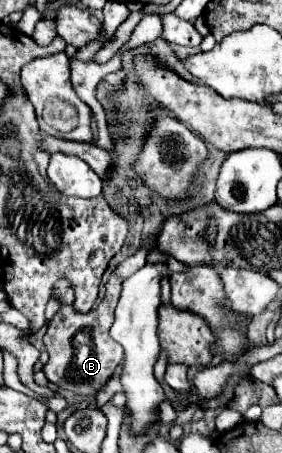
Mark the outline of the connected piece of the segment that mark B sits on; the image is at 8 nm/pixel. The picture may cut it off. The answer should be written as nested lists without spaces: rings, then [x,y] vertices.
[[[109,277],[105,297],[95,309],[91,309],[89,313],[79,313],[71,305],[63,305],[47,323],[47,331],[43,335],[43,345],[49,353],[49,361],[43,367],[47,379],[65,391],[73,391],[85,401],[95,399],[95,395],[107,385],[107,381],[113,377],[117,365],[123,359],[123,349],[109,337],[113,309],[117,305],[119,293],[121,279]]]

